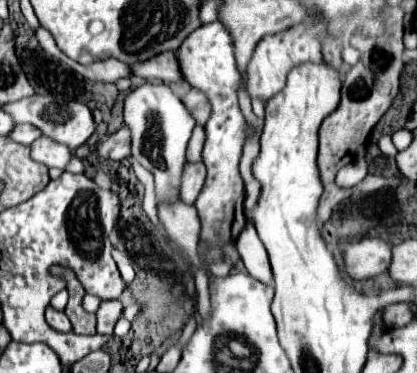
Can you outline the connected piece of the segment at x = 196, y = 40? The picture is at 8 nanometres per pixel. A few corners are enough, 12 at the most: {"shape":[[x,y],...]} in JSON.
{"shape":[[221,21],[177,55],[213,107],[195,201],[209,261],[247,221],[239,173],[247,121],[241,71]]}

